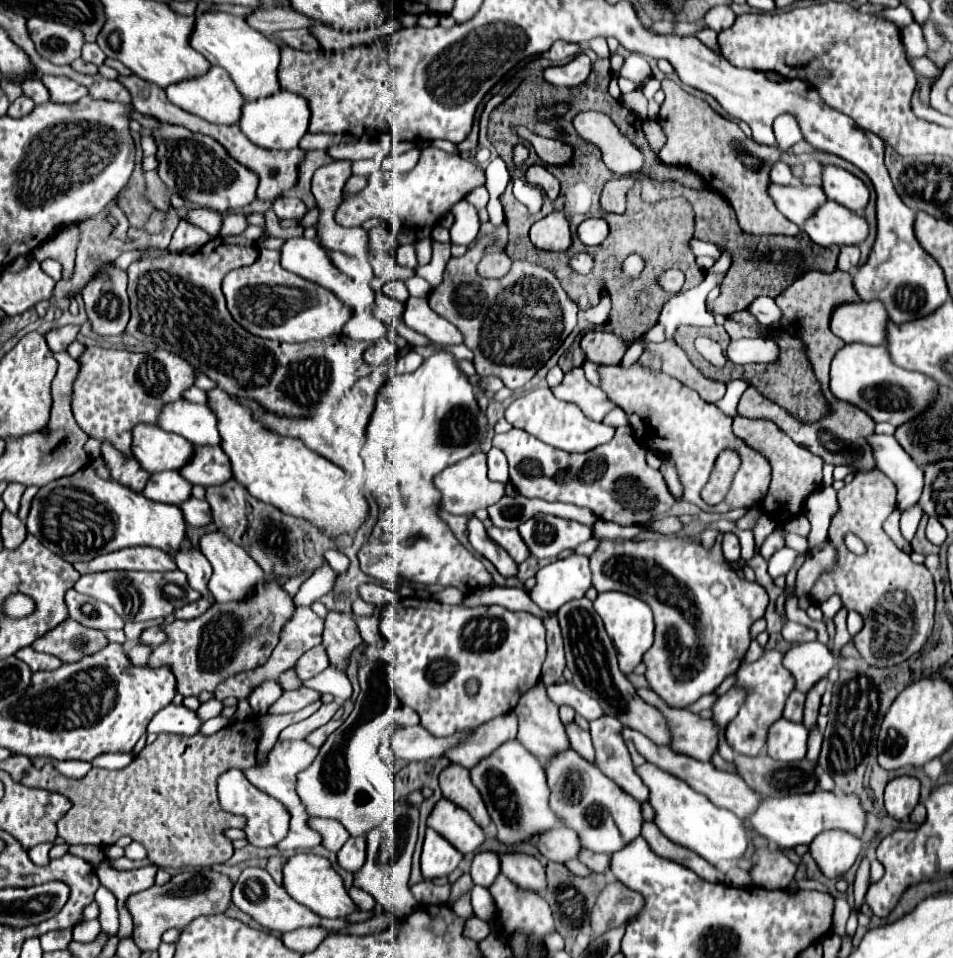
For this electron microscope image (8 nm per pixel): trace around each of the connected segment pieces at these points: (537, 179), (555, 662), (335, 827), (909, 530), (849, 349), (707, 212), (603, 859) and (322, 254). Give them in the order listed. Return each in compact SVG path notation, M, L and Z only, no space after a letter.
M531 165L525 173L525 179L530 185L540 187L548 199L556 199L560 193L560 182L543 165Z
M552 615L552 617L546 617L542 621L544 621L546 633L548 633L548 655L546 655L546 661L542 667L542 681L546 685L552 685L562 675L564 665L566 665L564 645L562 645L562 635L560 635L560 627L558 627L556 617Z
M310 817L310 825L324 837L324 847L330 851L338 851L348 841L348 831L334 819L318 819Z
M918 503L912 505L912 507L908 507L908 509L902 513L900 529L902 529L902 535L904 535L908 541L912 541L912 537L914 537L914 533L916 533L916 527L918 527L918 523L920 523L920 519L922 519L922 515L924 515L924 511L920 509Z
M844 345L838 349L832 359L830 369L830 391L836 399L864 409L874 421L888 421L898 427L904 421L910 421L930 405L934 399L936 383L916 371L902 369L890 361L890 355L884 345Z
M642 175L642 185L644 185L644 189L652 187L652 185L654 185L654 189L662 189L662 197L668 197L668 195L676 197L676 191L678 191L678 195L684 195L692 203L694 213L696 213L694 237L714 243L720 251L732 253L732 265L726 271L720 297L712 305L708 303L708 307L712 307L714 313L728 317L736 311L746 309L746 305L760 295L776 297L788 285L792 285L792 281L796 279L796 273L800 273L800 271L822 269L826 273L832 273L836 269L838 247L820 247L820 245L812 243L806 233L798 233L794 237L786 237L786 235L754 237L752 233L744 233L736 221L734 209L728 205L728 201L724 201L724 197L720 197L720 193L716 193L710 187L696 191L696 189L684 187L682 183L666 183L666 181L658 183L644 175Z
M580 849L580 859L590 871L596 871L596 873L604 873L608 869L608 863L610 863L610 855L604 855L604 853L592 853L592 851L586 851L586 849Z
M306 237L286 239L284 245L280 247L280 265L282 265L286 271L296 273L298 277L304 277L304 279L308 279L308 281L312 281L312 283L318 283L318 285L322 285L322 287L334 291L334 293L336 293L346 305L350 305L350 307L372 307L372 303L374 303L374 291L372 291L370 287L364 287L364 295L362 295L362 289L360 289L358 285L354 285L354 281L352 281L350 277L346 277L344 273L340 273L340 271L332 265L332 261L330 261L326 249L322 249L322 247L320 247L316 241L312 241L312 239L306 239Z

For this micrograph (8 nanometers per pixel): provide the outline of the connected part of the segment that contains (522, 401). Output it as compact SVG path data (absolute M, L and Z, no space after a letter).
M548 387L534 389L534 391L514 399L506 409L506 421L512 427L522 429L522 431L534 435L536 439L540 439L552 447L558 447L562 451L568 451L568 453L586 453L588 449L594 449L596 445L604 445L614 437L612 427L588 419L574 403L556 399Z

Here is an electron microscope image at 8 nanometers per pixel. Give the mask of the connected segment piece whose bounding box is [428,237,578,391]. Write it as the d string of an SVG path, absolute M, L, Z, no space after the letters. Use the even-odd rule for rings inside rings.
M490 237L478 239L460 259L450 259L446 275L440 287L428 295L430 307L450 323L454 323L464 335L464 345L474 353L474 367L480 377L496 375L508 389L524 387L532 375L548 361L558 341L566 339L576 325L576 303L564 293L560 281L550 269L528 261L514 261L510 273L504 279L482 279L476 273L476 265L484 255ZM530 279L536 279L530 283ZM532 335L560 335L560 337L532 337ZM548 341L554 341L548 345Z

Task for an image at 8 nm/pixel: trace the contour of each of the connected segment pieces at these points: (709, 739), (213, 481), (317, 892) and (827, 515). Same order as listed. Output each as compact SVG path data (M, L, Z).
M638 689L638 695L672 721L672 747L676 753L690 755L698 761L710 761L710 755L718 747L718 727L712 720L700 719L686 709L668 705L652 689Z
M194 445L194 449L196 453L192 455L192 461L188 461L184 469L178 469L186 481L190 481L192 485L210 487L210 485L222 485L232 477L230 461L220 447Z
M314 853L292 855L290 859L286 859L286 863L282 867L282 875L284 875L282 885L288 891L288 895L294 897L298 903L306 905L310 911L314 911L320 917L338 919L338 917L344 917L344 915L356 911L356 905L348 897L340 875L330 867L330 861L320 855L314 855Z
M822 487L814 491L806 499L802 513L808 517L812 525L812 531L808 535L808 549L814 549L826 541L830 521L838 513L838 499L834 487Z

